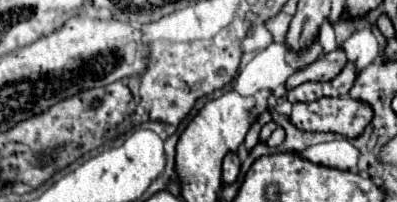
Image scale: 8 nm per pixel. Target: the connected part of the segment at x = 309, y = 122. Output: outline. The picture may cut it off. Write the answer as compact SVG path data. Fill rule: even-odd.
M321 97L311 103L293 103L291 123L303 131L331 131L355 139L373 119L373 109L365 101L341 97Z

